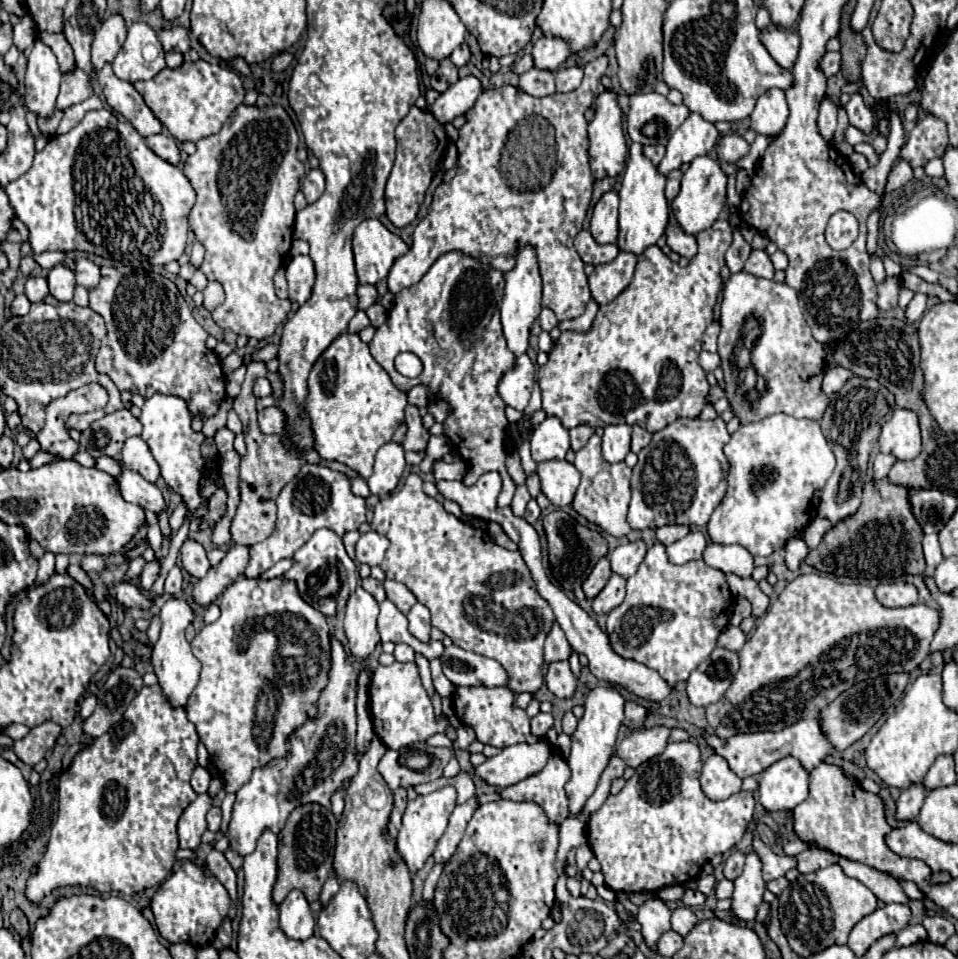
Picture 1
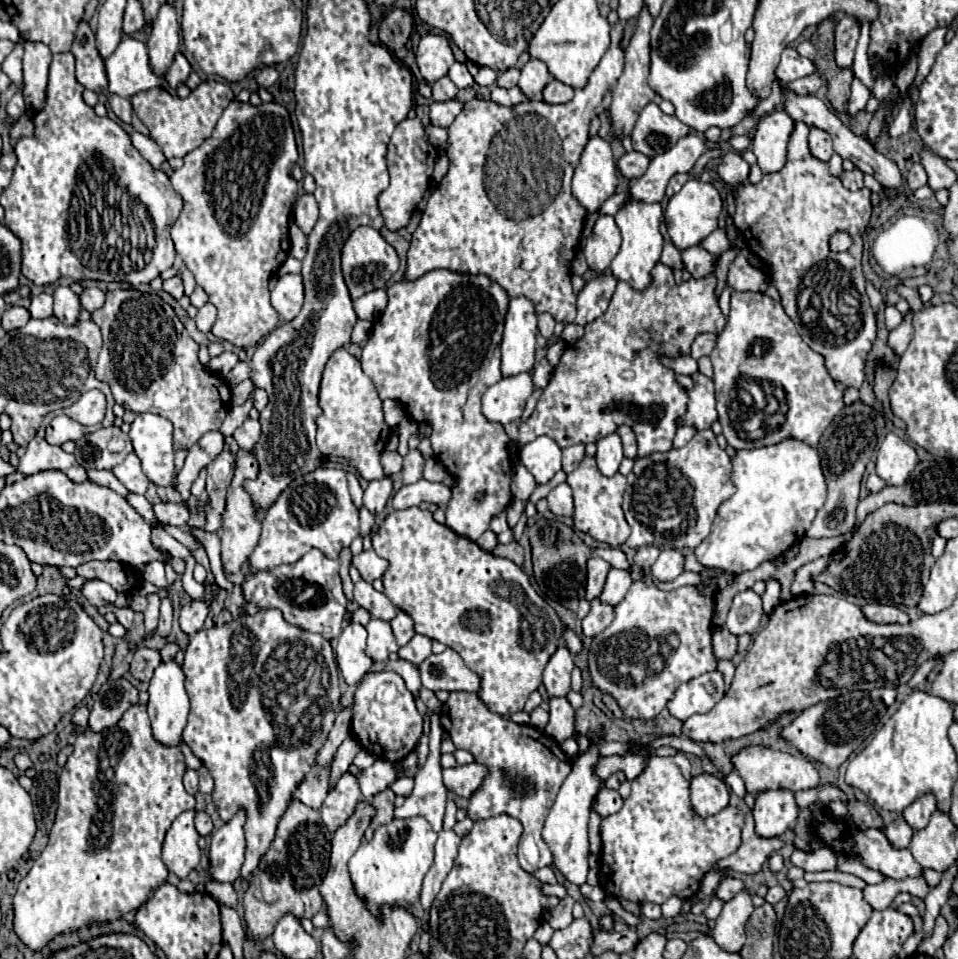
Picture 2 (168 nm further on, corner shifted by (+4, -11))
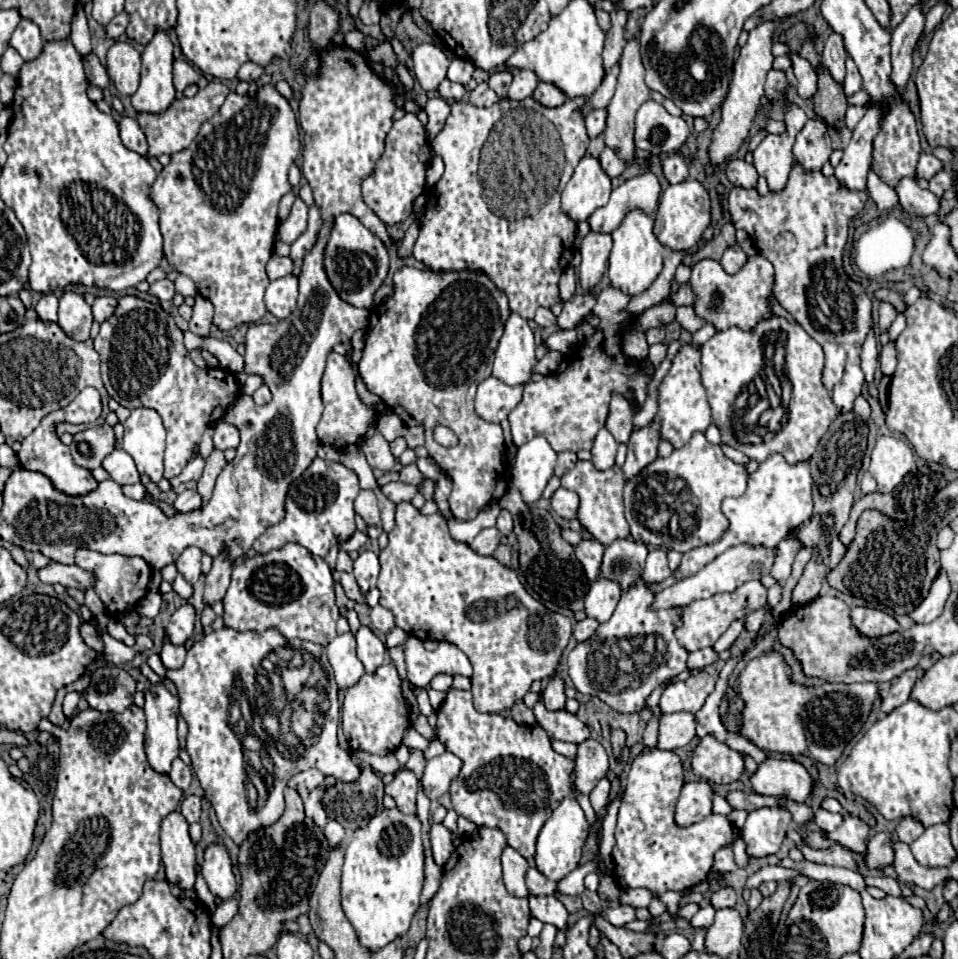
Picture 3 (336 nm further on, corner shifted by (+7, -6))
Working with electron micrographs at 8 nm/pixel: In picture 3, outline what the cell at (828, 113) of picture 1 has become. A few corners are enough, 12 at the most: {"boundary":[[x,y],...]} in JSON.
{"boundary":[[808,120],[796,134],[794,162],[814,172],[832,154],[828,126]]}

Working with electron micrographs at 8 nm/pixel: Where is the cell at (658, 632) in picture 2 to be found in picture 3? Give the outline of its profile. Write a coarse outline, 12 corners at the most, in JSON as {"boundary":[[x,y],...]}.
{"boundary":[[626,590],[568,656],[578,692],[638,712],[686,670],[680,608]]}

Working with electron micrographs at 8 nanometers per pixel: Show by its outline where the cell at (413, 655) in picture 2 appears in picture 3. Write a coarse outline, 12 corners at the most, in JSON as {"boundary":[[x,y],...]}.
{"boundary":[[396,626],[386,634],[386,646],[402,644],[406,632]]}

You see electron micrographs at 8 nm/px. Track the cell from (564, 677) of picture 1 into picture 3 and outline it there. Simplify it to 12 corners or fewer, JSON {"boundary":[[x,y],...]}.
{"boundary":[[532,708],[550,738],[580,744],[590,738],[584,722],[566,710]]}

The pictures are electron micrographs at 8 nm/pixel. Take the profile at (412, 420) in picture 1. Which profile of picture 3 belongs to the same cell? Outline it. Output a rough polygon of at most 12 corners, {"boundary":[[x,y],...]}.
{"boundary":[[416,464],[400,470],[400,482],[420,486],[422,474]]}

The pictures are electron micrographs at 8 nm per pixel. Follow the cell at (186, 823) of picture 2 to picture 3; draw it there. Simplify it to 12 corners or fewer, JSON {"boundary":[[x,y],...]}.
{"boundary":[[178,810],[162,820],[168,882],[194,888],[196,848]]}

